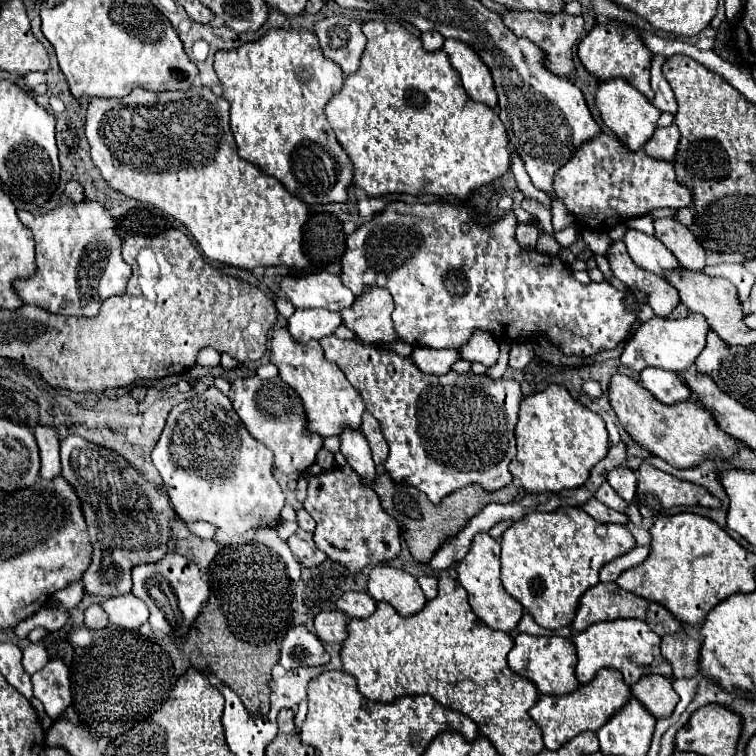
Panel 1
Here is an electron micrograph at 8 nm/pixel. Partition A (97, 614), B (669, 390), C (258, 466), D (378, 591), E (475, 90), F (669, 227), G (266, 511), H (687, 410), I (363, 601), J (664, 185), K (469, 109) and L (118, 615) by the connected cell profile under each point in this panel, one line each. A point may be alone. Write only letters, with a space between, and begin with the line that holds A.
A
B
C G
D
E
F
H
I
J
K
L

